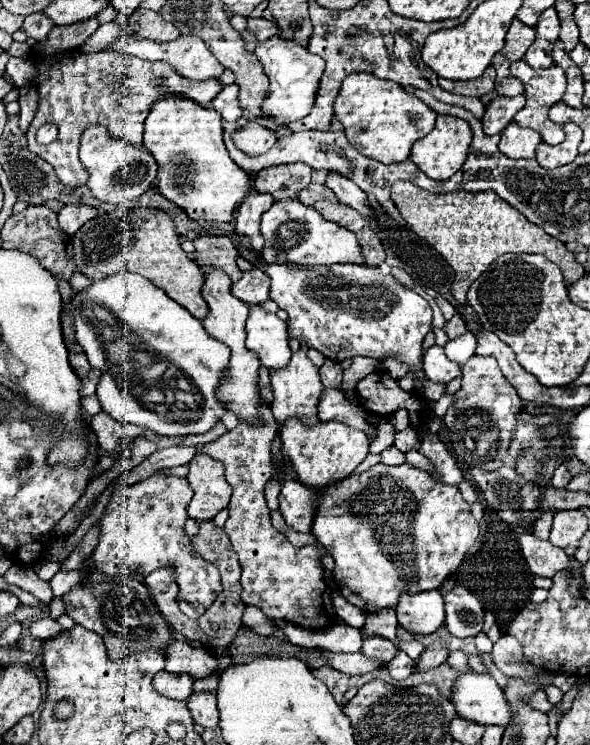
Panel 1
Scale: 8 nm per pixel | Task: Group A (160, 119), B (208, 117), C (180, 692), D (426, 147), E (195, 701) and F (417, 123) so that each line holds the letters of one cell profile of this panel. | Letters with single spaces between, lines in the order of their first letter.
A B
C
D
E
F

